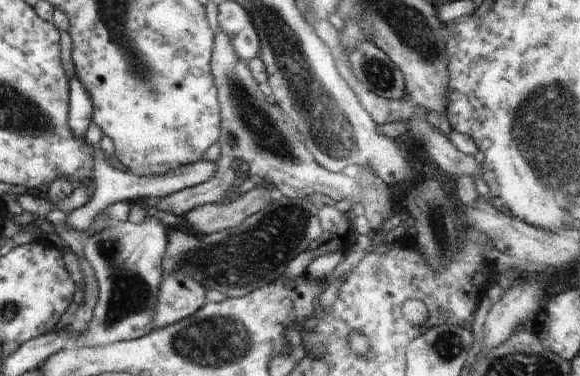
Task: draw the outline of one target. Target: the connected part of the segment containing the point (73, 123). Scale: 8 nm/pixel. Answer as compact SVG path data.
M77 76L68 80L69 84L69 113L67 126L75 134L77 140L83 140L93 117L93 102L89 92L83 88Z

